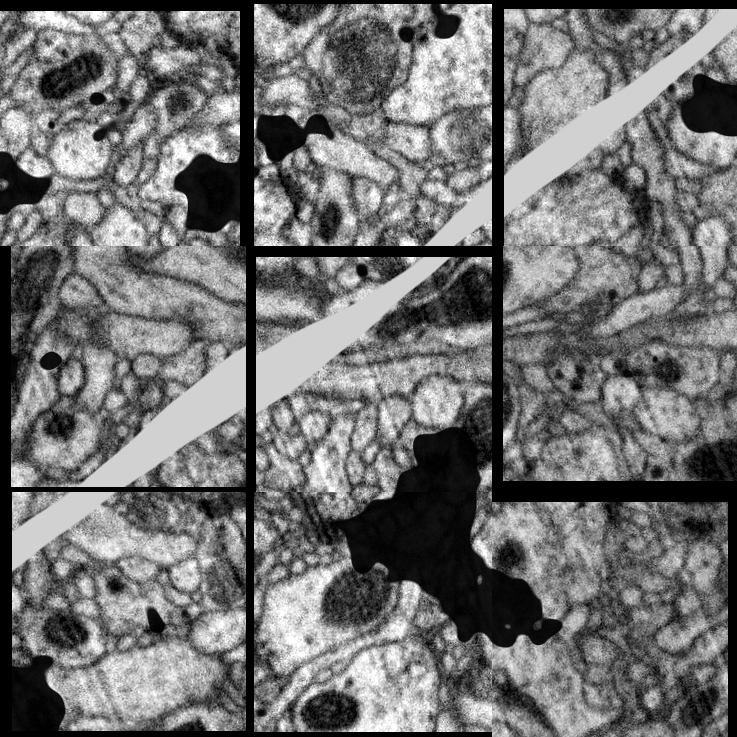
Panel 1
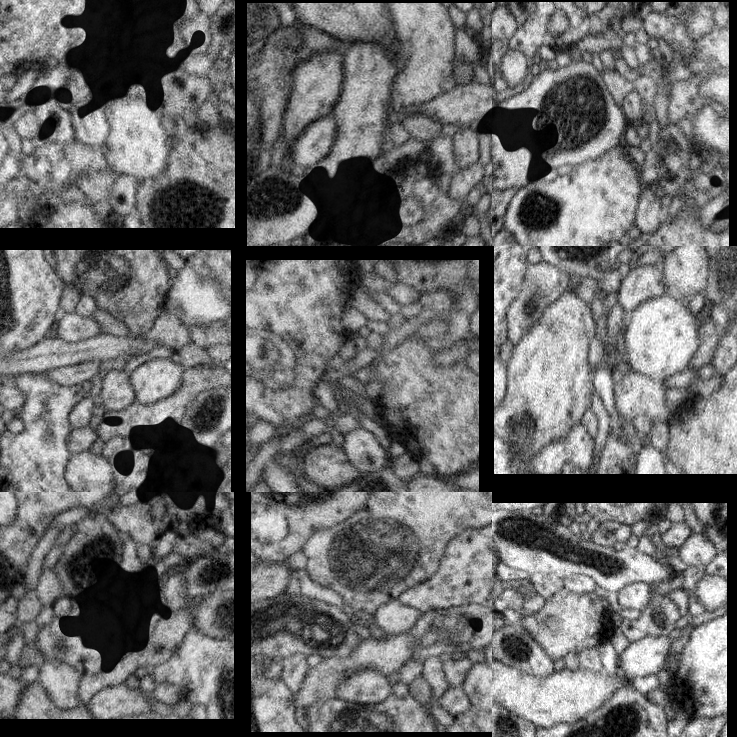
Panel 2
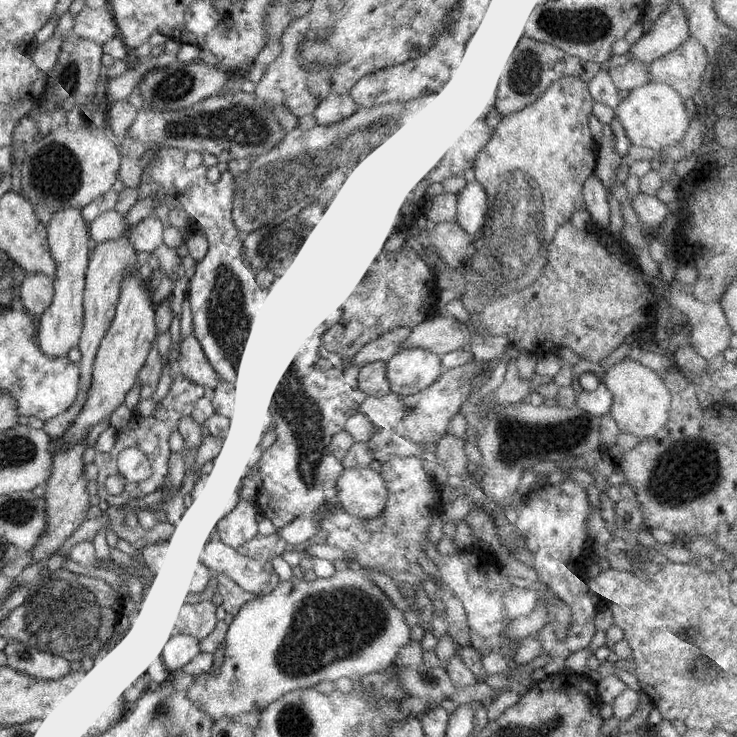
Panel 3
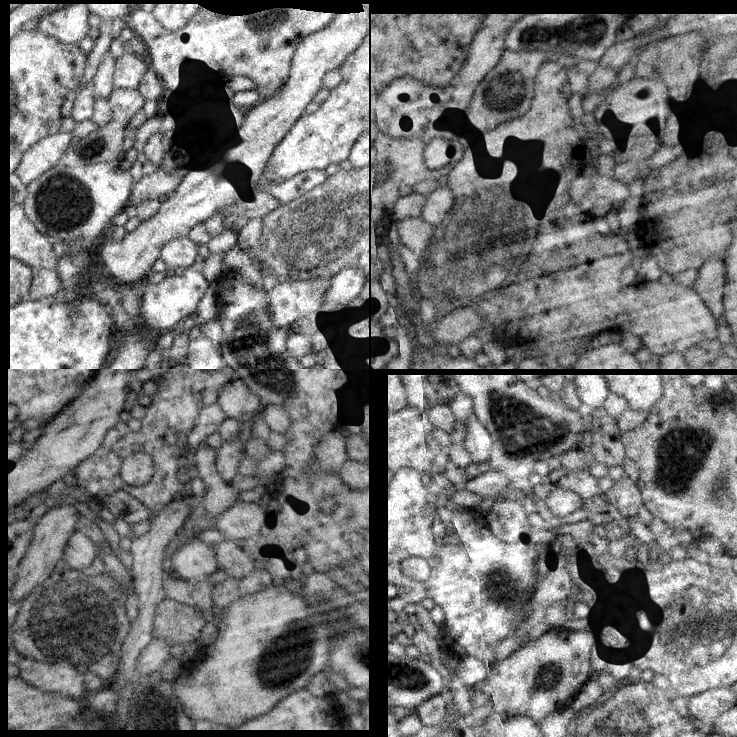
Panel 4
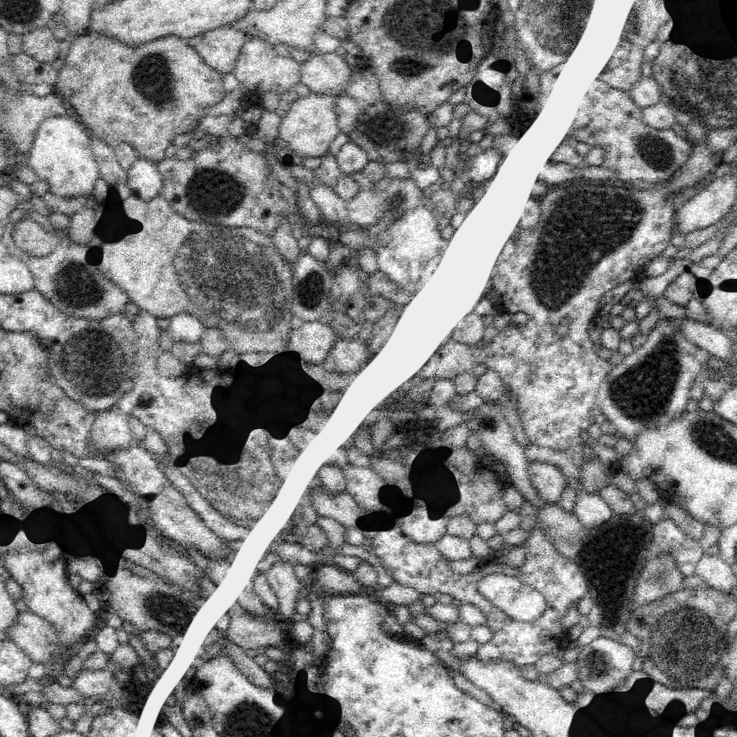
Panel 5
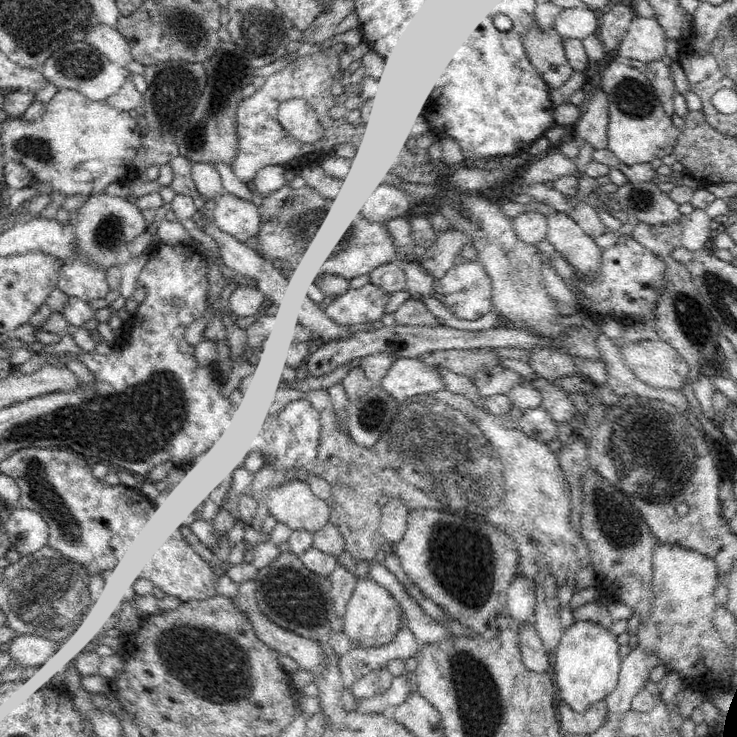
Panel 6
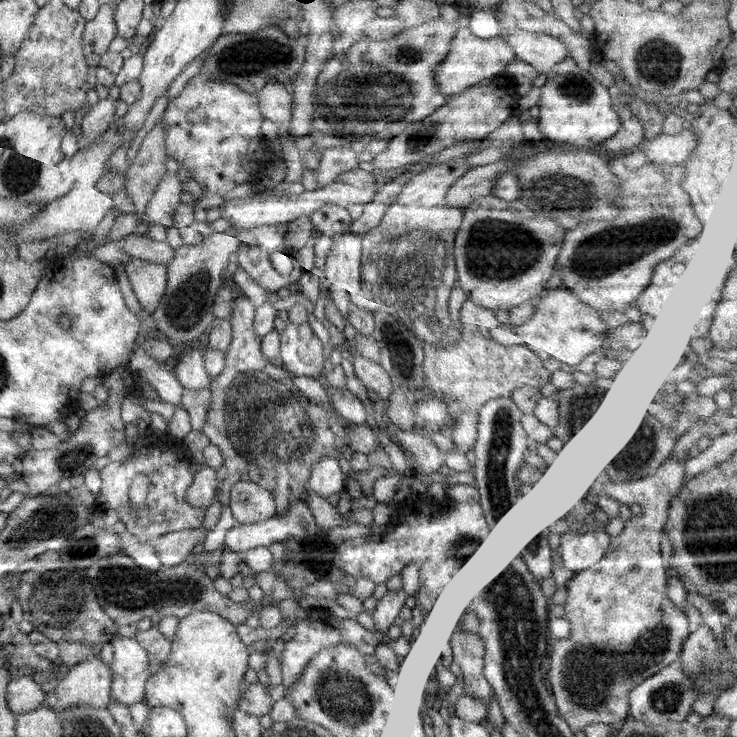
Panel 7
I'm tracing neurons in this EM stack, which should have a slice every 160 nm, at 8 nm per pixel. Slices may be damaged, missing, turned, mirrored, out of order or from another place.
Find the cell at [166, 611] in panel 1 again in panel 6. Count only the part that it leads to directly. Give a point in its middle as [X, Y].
[182, 23]

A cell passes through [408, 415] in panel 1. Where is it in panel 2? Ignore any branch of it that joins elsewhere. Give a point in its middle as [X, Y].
[117, 395]

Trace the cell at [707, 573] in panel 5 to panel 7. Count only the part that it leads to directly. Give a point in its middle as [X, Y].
[88, 684]

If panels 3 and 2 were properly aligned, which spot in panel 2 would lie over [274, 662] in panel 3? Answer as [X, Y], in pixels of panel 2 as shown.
[514, 158]

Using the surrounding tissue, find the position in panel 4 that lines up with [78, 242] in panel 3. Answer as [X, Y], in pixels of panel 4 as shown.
[95, 255]

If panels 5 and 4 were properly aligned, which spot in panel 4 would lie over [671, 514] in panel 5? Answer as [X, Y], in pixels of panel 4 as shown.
[198, 633]

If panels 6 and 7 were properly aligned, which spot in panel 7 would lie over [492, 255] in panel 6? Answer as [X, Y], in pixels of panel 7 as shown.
[232, 244]

